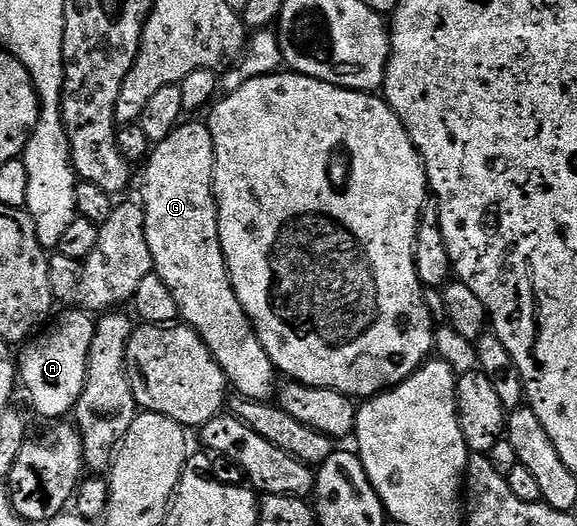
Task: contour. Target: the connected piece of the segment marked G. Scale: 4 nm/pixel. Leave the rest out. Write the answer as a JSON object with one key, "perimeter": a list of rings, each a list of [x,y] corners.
{"perimeter":[[[181,122],[175,131],[161,143],[151,148],[146,160],[148,168],[144,171],[144,228],[146,245],[150,245],[150,257],[154,274],[166,281],[174,301],[180,310],[180,319],[202,337],[206,349],[218,361],[231,390],[237,396],[254,401],[269,402],[278,391],[278,372],[272,366],[266,349],[260,344],[260,338],[252,328],[248,314],[242,309],[238,297],[228,279],[228,266],[222,253],[222,241],[218,233],[218,213],[216,212],[216,158],[214,141],[207,122]]]}

